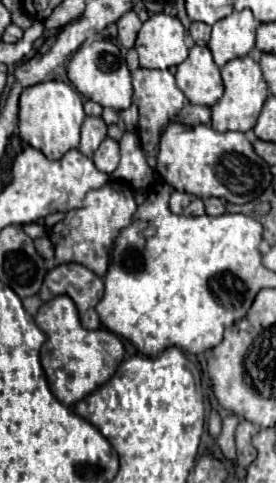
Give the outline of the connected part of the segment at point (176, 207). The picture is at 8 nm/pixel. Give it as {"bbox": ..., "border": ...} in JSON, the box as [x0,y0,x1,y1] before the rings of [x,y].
{"bbox":[170,192,192,214],"border":[[[172,192],[172,196],[170,196],[170,210],[174,214],[182,214],[182,210],[190,204],[190,200],[192,198],[186,192]]]}

